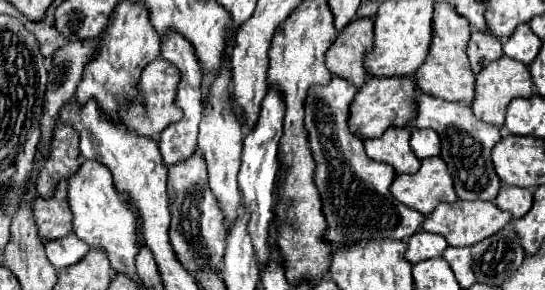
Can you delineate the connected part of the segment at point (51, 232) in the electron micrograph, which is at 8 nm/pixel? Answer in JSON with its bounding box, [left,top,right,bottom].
[32,180,72,240]

